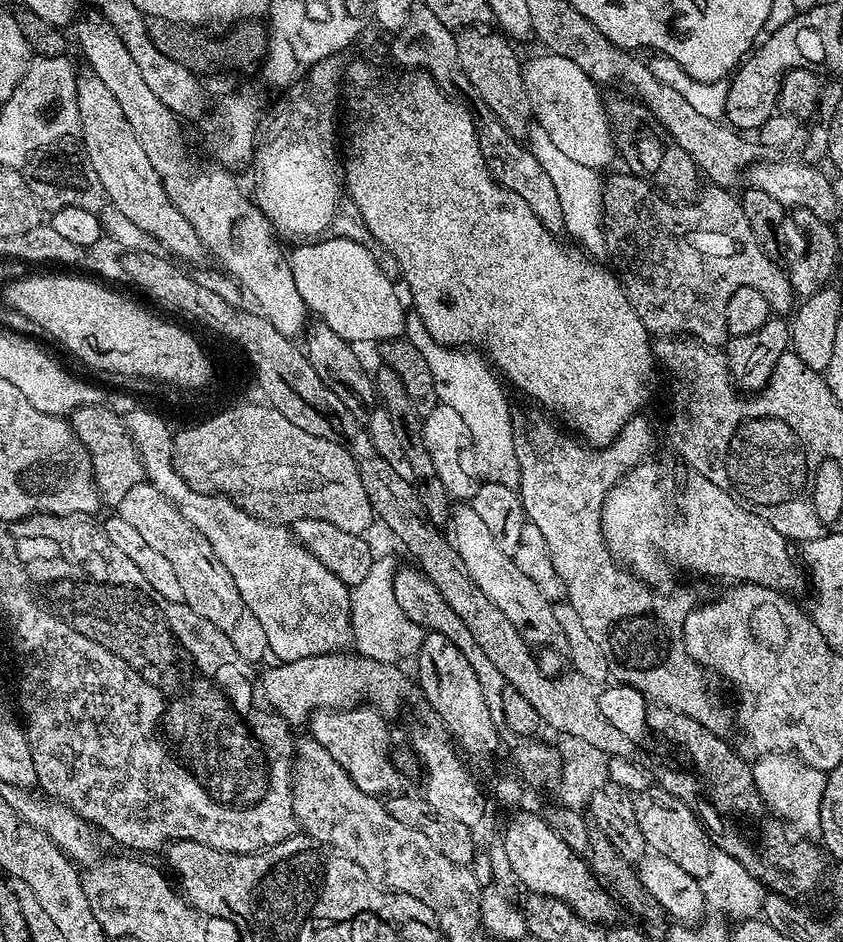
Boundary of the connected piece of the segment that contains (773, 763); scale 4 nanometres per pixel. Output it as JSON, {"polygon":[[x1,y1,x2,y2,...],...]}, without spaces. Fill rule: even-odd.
{"polygon":[[771,752,766,756,759,757,751,765,751,769,752,781,768,812,789,825,796,824,795,831,801,837,813,842,819,841,820,827,822,826,820,817,822,794,826,790,827,775,819,772,814,766,803,764,801,760,797,760,791,754,778,752]]}

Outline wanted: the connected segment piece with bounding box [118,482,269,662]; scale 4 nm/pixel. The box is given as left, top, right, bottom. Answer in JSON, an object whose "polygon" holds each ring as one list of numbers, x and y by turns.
{"polygon":[[145,482,134,486,134,490,130,490,126,498,122,498,118,514,126,518,130,526,136,527,138,535,151,548,158,550,158,554,163,554,170,566,174,566,174,575,182,585,184,603,199,616,206,618,206,622,218,626,218,630,222,630,222,634,230,638,230,646,238,650,243,660,257,662,256,660,269,655,266,630,262,630,258,618,250,614,250,606,242,602,242,594,238,594,238,586,234,586,230,570,226,570,226,566,218,562,218,554,210,550,210,542,206,542,206,538,198,534,198,530,194,530,194,526,190,526,186,518,182,518,175,504,158,494,153,484]]}

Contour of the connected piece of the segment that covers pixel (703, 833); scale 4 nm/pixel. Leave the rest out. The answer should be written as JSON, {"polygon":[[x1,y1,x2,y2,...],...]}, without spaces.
{"polygon":[[645,790,635,797,634,819,647,847,653,853,670,858,677,866,682,866,686,874,702,878,710,874,710,862,714,855,714,845,707,829,690,806,663,790]]}

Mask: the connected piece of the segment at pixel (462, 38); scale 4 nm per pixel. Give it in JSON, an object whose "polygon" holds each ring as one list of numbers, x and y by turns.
{"polygon":[[473,26,461,28,455,33,458,62,462,62,462,70,466,78,470,78,470,86,474,86,476,99,481,100,496,115,498,122,506,126,511,136,527,137,528,126,534,117,524,85,521,57,516,57,515,50,510,46,512,44,499,31,484,31,488,30]]}

